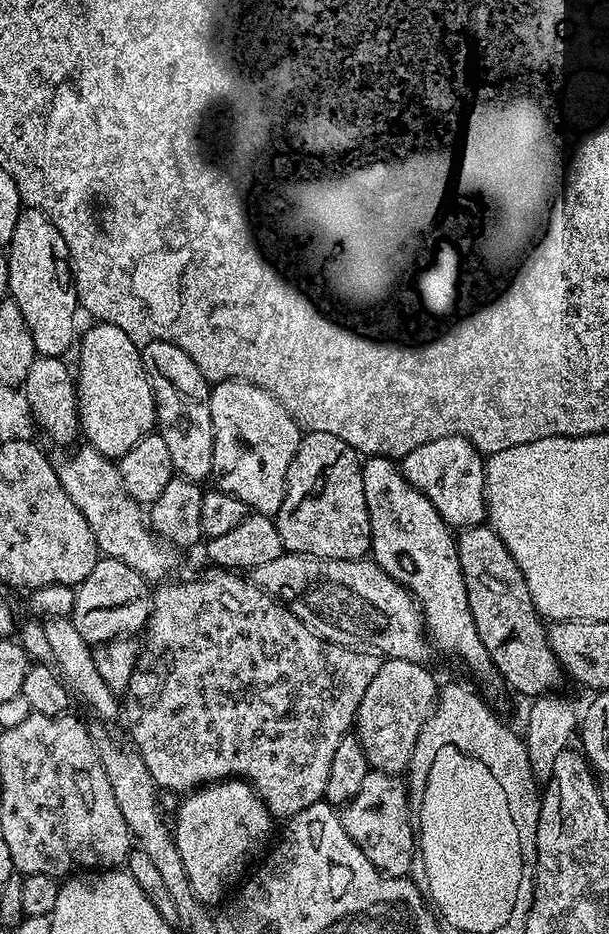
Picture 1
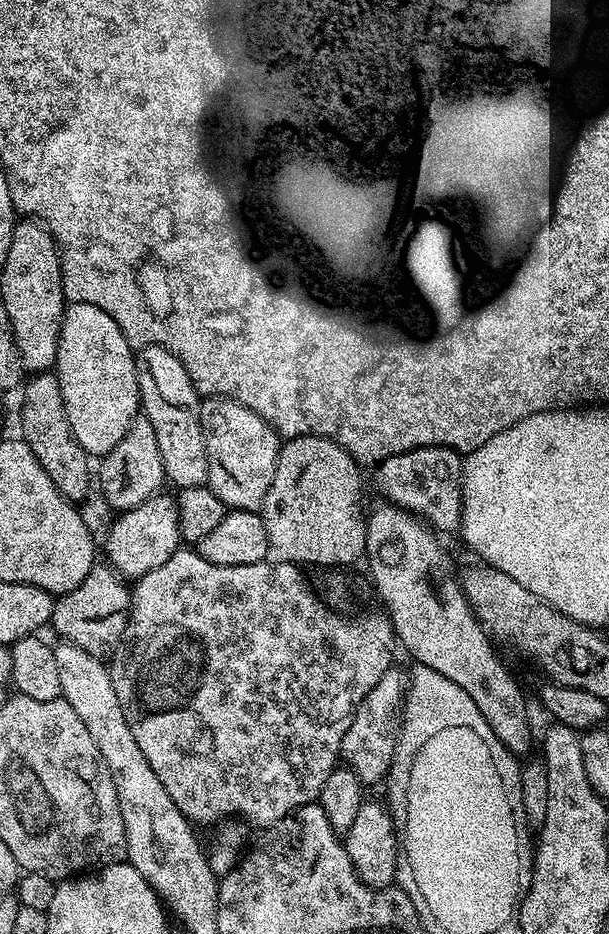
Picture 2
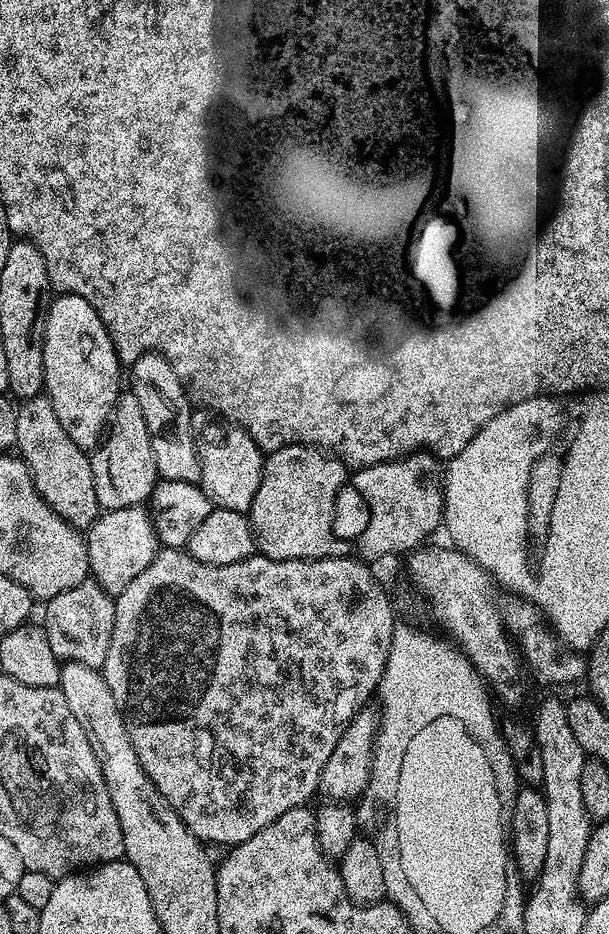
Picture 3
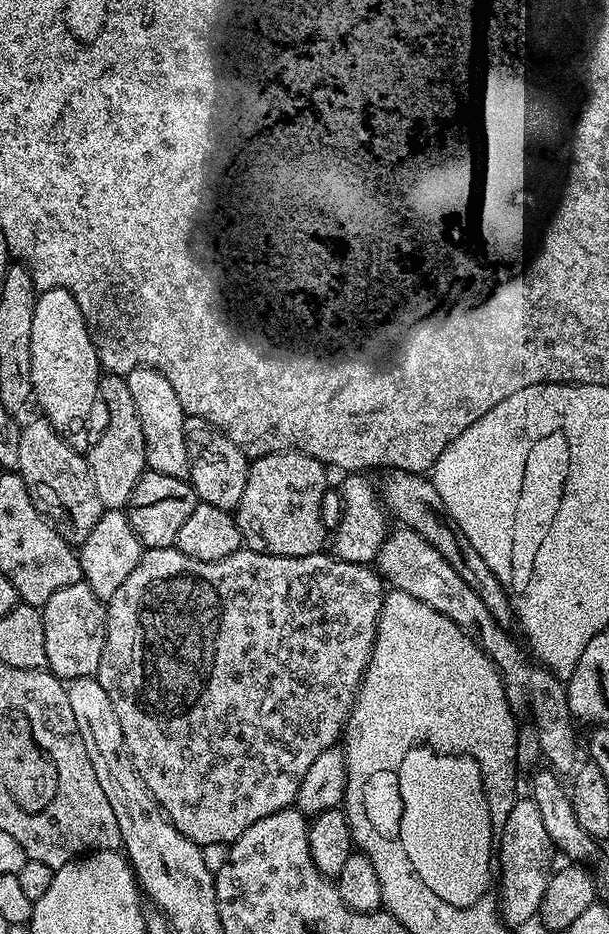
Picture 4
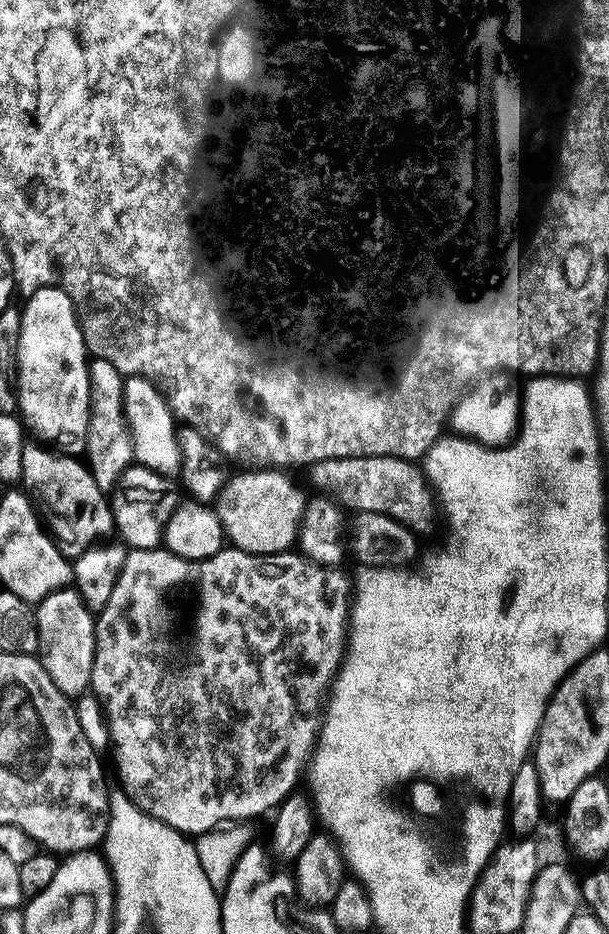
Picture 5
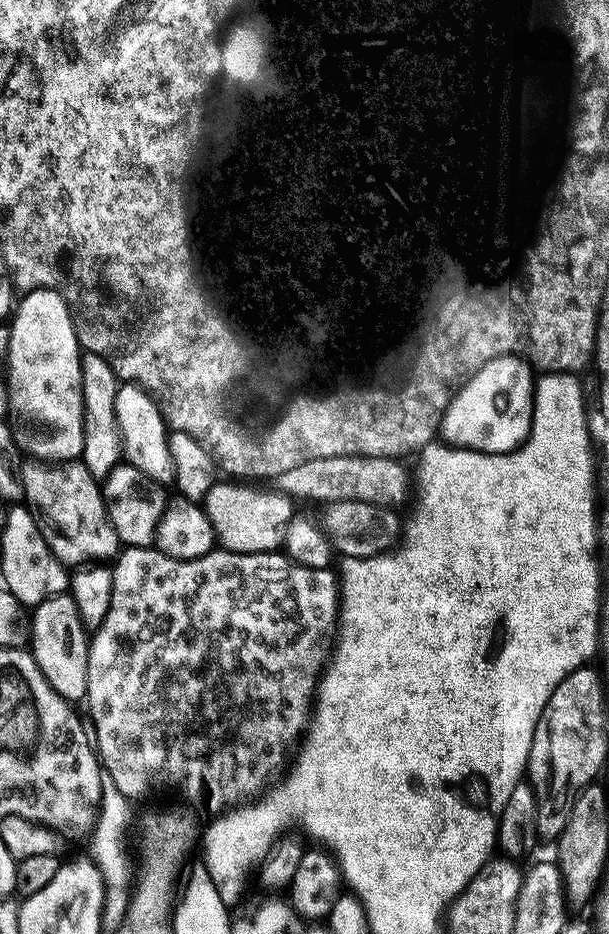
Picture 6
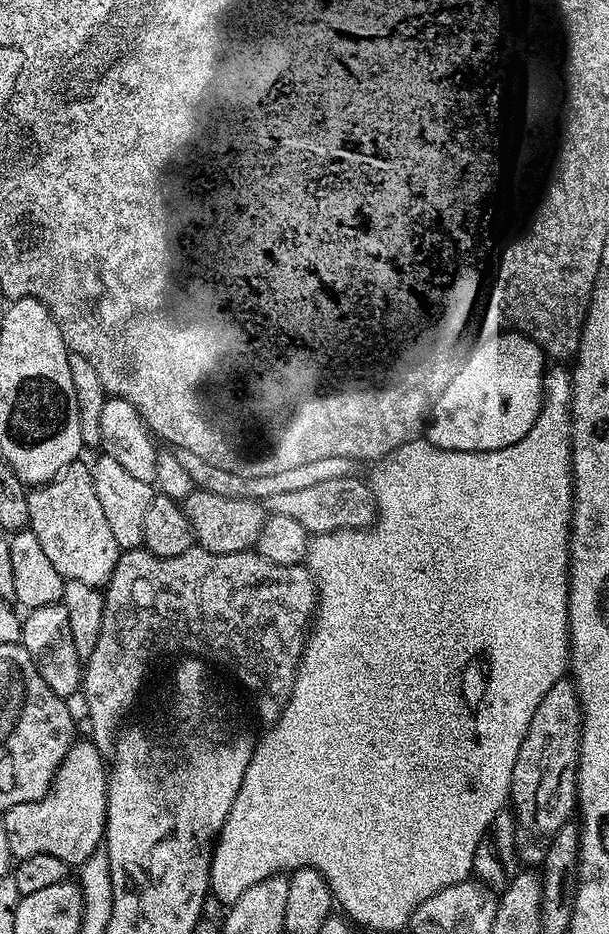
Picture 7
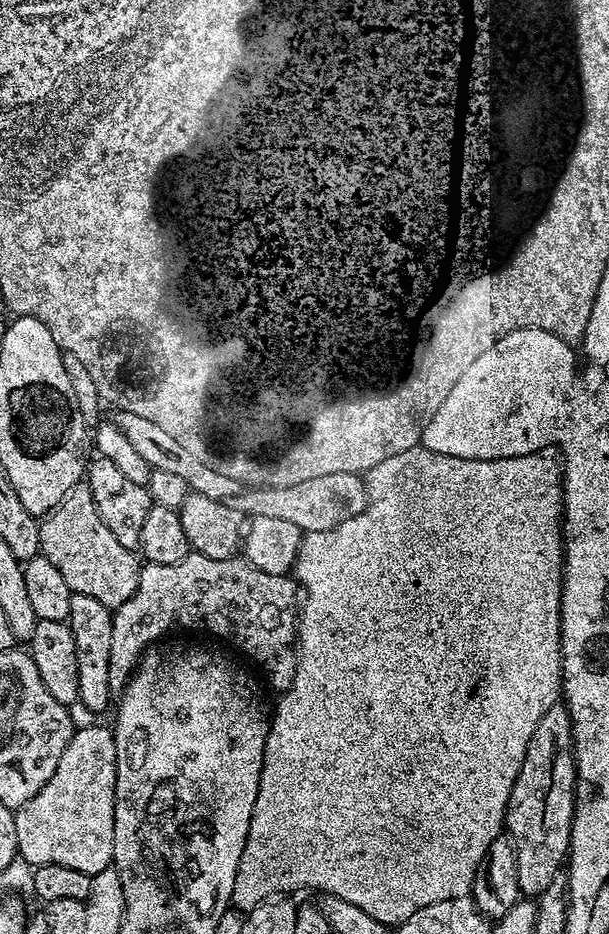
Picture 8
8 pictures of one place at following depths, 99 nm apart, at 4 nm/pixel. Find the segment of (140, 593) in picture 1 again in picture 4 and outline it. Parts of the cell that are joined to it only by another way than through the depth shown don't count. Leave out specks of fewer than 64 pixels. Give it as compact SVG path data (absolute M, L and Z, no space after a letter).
M86 583L62 586L42 606L44 633L46 634L47 671L62 682L95 676L102 655L104 628L108 624L105 601L96 597Z

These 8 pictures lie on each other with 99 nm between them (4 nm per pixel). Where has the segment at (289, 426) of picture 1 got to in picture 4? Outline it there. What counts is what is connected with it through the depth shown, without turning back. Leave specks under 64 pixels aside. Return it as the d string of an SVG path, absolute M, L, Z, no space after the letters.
M197 416L184 417L184 437L188 451L188 483L196 492L197 501L201 504L218 506L218 510L232 512L242 496L248 477L249 457L243 450L234 446L228 436L213 428Z

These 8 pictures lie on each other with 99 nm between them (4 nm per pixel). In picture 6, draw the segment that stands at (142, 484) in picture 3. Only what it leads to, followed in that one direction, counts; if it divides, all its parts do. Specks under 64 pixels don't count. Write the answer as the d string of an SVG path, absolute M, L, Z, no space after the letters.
M84 352L80 357L80 374L82 376L82 398L84 399L84 445L79 459L90 470L95 480L103 481L122 460L120 432L117 430L114 414L114 398L118 381L112 367L98 354Z

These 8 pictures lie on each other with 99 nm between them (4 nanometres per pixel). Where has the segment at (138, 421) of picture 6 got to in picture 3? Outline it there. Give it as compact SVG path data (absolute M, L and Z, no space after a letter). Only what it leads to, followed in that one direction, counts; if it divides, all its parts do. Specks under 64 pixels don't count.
M147 352L133 362L130 372L130 391L134 398L138 398L142 414L146 417L146 430L150 430L150 446L154 446L157 477L170 482L199 484L200 459L196 449L194 405L184 391L178 374L174 374L174 366L170 366L166 357L156 352Z

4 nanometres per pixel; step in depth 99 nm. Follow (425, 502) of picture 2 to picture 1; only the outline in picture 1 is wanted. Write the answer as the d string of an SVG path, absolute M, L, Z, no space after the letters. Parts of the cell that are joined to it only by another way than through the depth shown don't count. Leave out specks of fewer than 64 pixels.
M443 436L410 450L410 454L406 454L402 458L402 471L410 482L410 486L414 486L430 501L434 510L438 510L441 518L448 523L449 528L463 530L483 525L488 514L488 499L484 493L485 463L486 460L481 449L471 444L466 437Z

